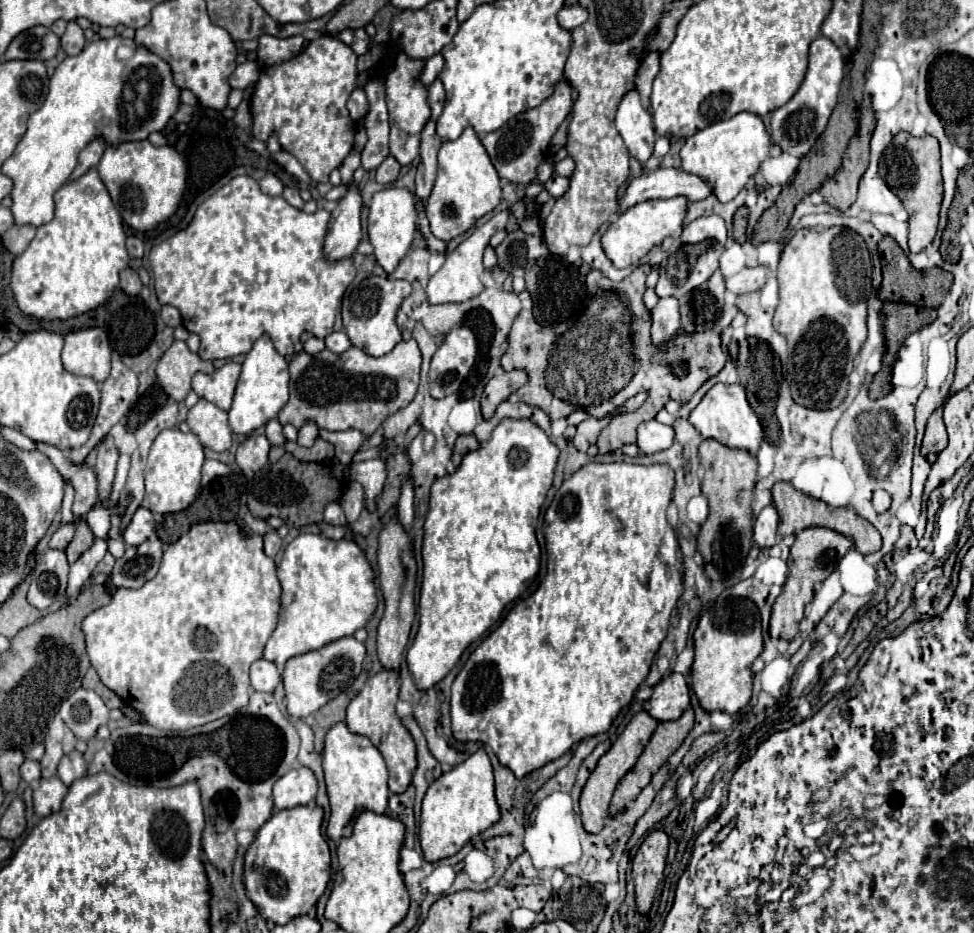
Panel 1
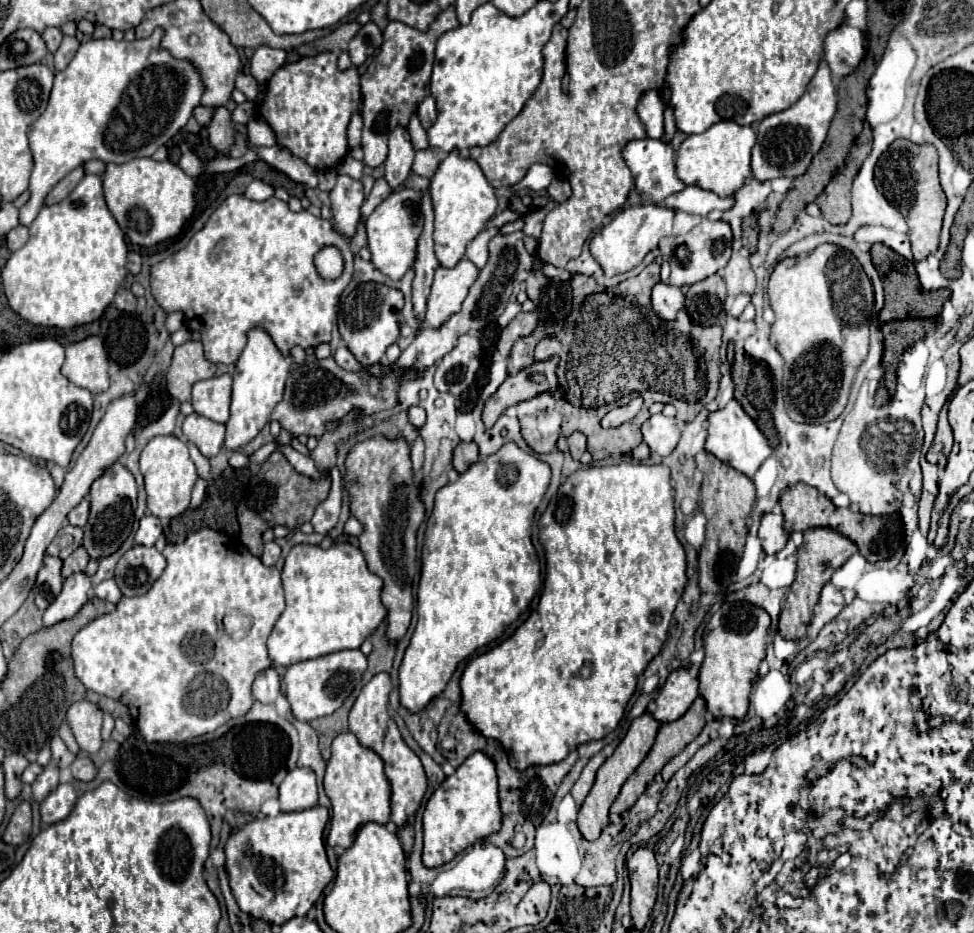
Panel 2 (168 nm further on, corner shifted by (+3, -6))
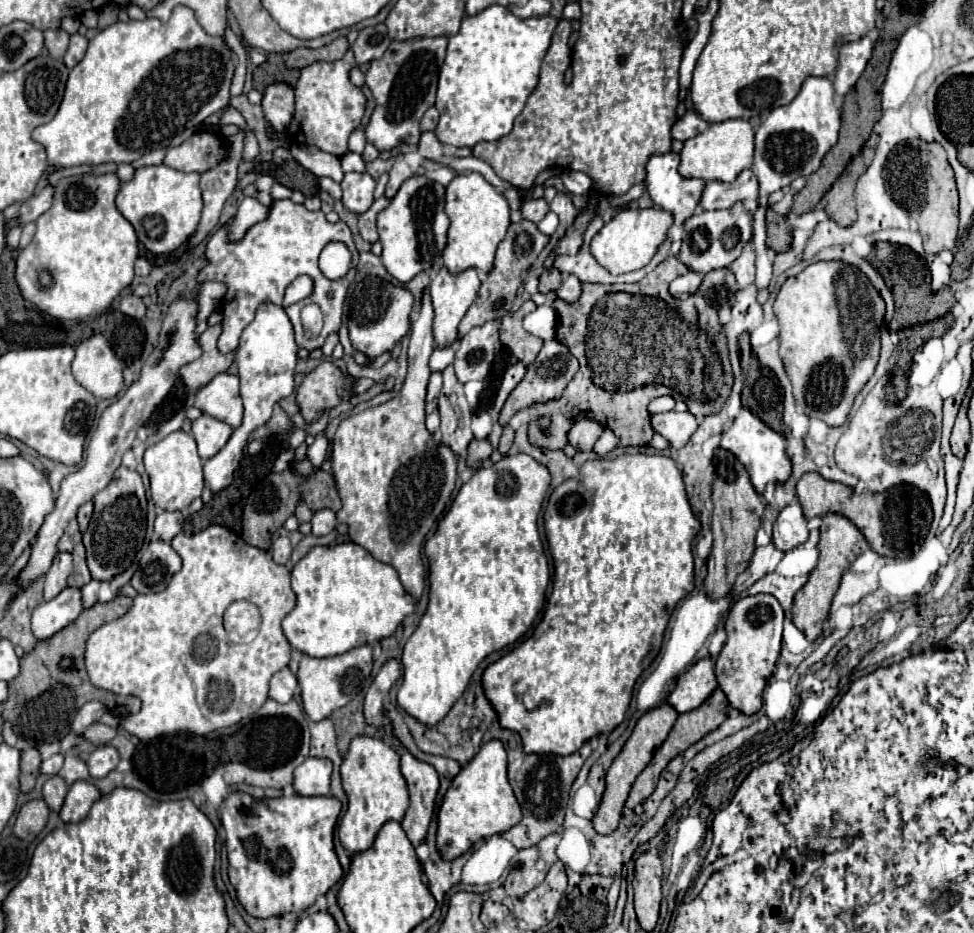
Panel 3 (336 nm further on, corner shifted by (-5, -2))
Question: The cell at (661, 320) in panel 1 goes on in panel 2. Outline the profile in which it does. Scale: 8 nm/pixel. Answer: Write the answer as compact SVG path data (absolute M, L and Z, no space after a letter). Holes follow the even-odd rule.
M656 283L652 289L652 309L658 317L672 321L676 313L684 307L684 293L680 287L670 287L668 283Z

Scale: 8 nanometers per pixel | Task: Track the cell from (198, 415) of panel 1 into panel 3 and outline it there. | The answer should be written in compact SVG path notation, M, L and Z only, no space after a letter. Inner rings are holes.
M200 415L192 421L192 435L198 443L198 455L206 461L226 445L232 435L232 427L210 415Z

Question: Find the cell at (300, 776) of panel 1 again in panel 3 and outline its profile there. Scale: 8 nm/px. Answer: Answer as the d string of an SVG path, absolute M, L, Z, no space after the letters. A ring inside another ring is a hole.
M308 757L294 771L294 793L302 797L330 795L332 763L328 759Z

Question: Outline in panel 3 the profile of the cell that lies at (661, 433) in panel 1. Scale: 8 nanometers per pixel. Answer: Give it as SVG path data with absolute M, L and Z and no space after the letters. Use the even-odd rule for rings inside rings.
M666 411L652 415L652 427L670 443L672 449L682 449L692 437L692 433L698 429L698 419L690 411Z

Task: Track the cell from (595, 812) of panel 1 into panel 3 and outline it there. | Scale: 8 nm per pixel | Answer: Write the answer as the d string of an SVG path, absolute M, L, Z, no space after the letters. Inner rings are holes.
M662 703L662 705L650 709L648 713L644 713L644 715L638 719L638 723L636 723L636 727L634 727L630 739L626 741L624 749L620 751L620 755L614 759L614 763L612 763L610 769L608 769L606 789L604 789L600 807L598 807L596 815L592 817L592 825L594 825L594 829L596 829L600 835L608 835L608 833L612 833L612 831L618 827L618 821L620 821L620 815L622 815L622 807L624 807L624 803L626 803L626 797L628 797L628 791L630 791L634 779L636 779L636 777L644 771L644 767L650 763L654 751L664 743L664 739L668 737L670 729L672 729L672 725L674 725L674 721L676 721L676 717L678 717L678 713L674 711L674 707L670 707L668 703Z

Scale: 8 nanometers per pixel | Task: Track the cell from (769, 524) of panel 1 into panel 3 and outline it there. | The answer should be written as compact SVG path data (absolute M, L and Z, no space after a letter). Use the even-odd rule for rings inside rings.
M790 503L784 507L774 523L774 533L772 541L774 547L780 551L788 551L808 539L808 529L806 529L806 519L802 513L802 507L798 503Z

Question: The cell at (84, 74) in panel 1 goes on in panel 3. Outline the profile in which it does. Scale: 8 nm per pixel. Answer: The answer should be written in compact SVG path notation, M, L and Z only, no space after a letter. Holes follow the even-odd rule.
M178 5L174 7L172 11L172 17L166 21L166 23L160 23L160 19L144 19L144 21L128 21L128 23L114 23L110 27L106 27L104 31L100 31L88 45L88 51L84 55L84 59L70 71L68 75L68 81L66 81L66 91L64 91L64 97L62 97L62 103L60 103L60 109L58 113L54 115L52 121L40 125L34 129L32 133L32 139L38 141L40 145L44 145L46 149L46 155L48 155L48 167L54 167L54 169L64 169L64 167L72 167L72 165L82 165L82 163L90 163L90 165L98 165L98 163L106 163L106 161L114 161L114 163L132 163L136 159L140 159L142 155L154 151L154 149L160 149L160 147L166 147L170 145L172 137L180 135L182 131L192 131L196 129L208 115L224 109L230 101L230 83L232 83L232 77L234 77L234 69L236 69L236 61L232 59L232 51L228 49L228 45L224 43L224 39L218 39L218 37L212 37L208 35L196 21L194 13L184 7L184 5Z

